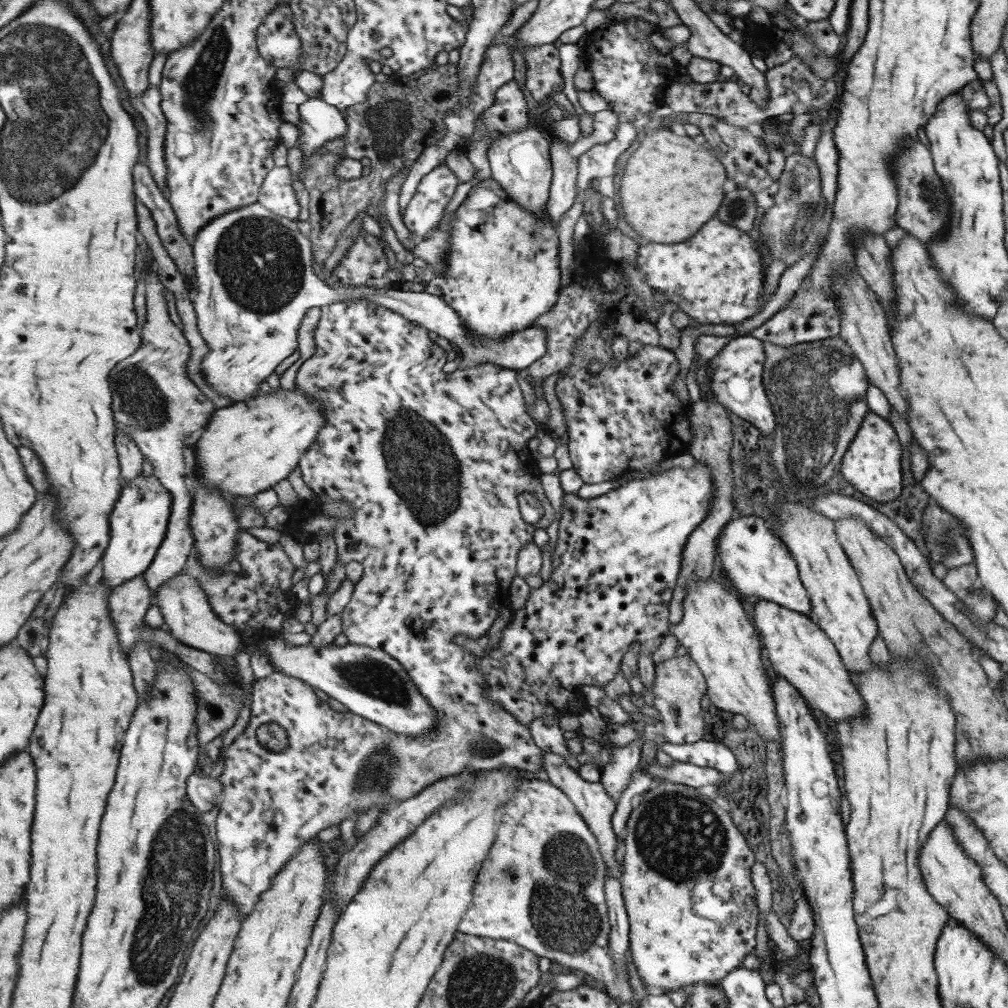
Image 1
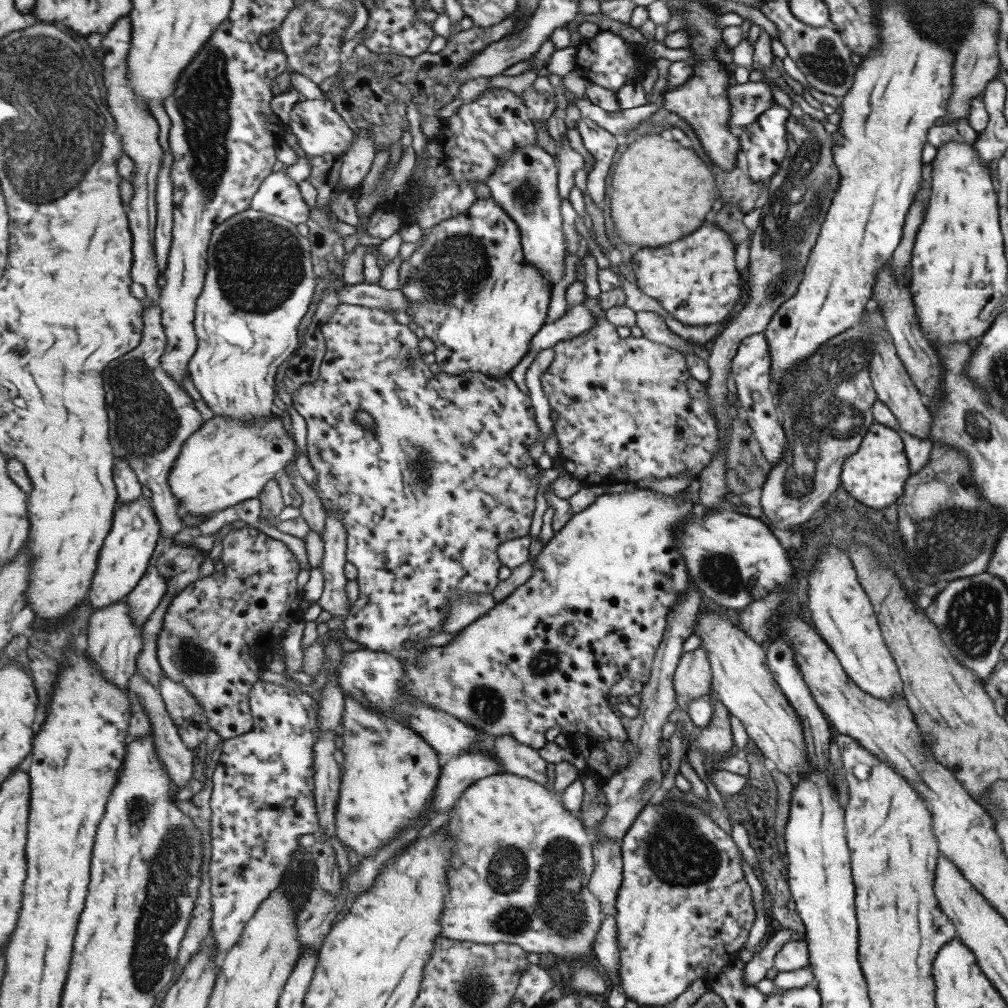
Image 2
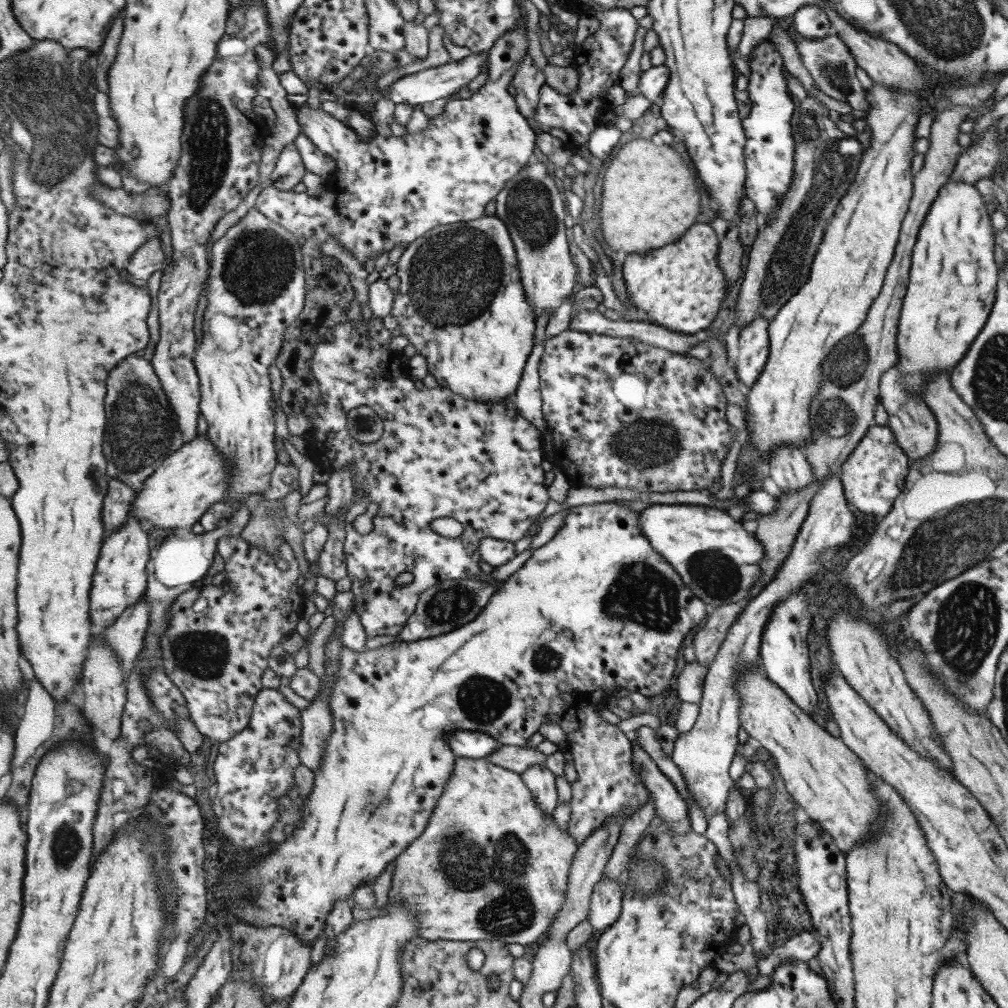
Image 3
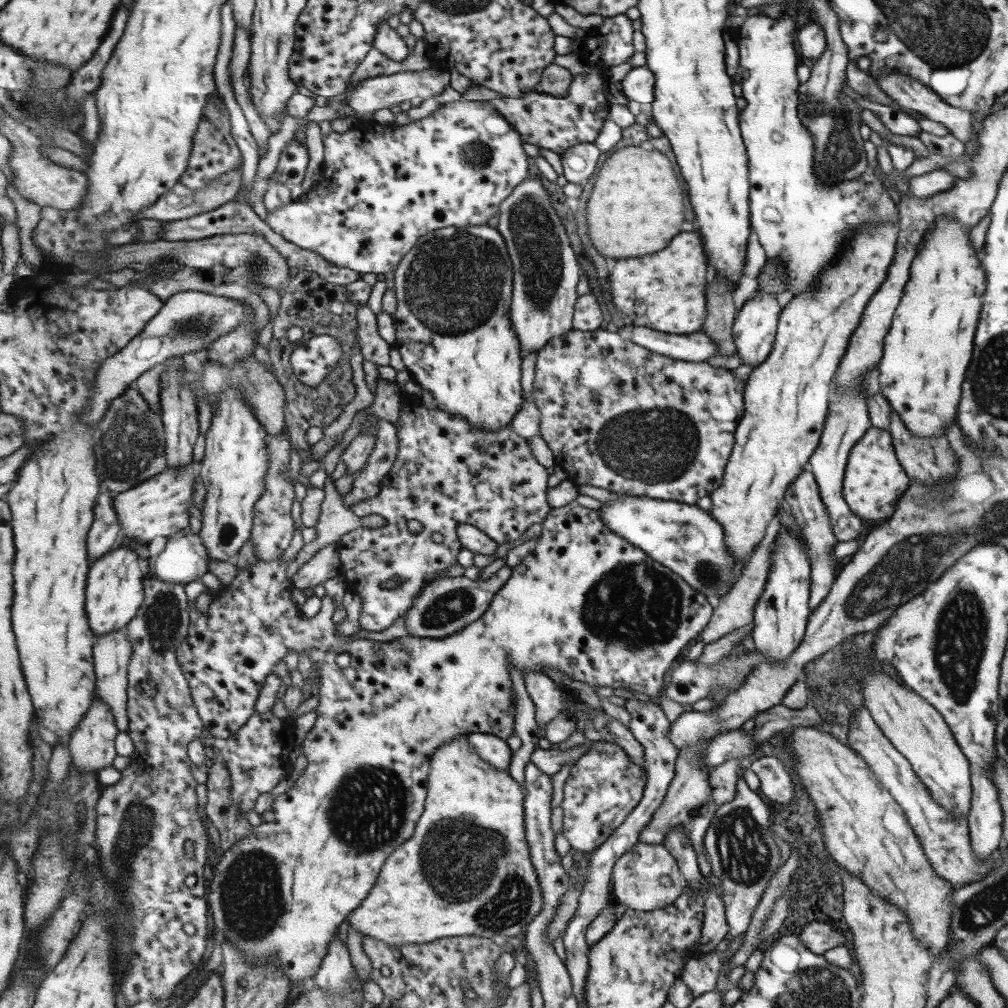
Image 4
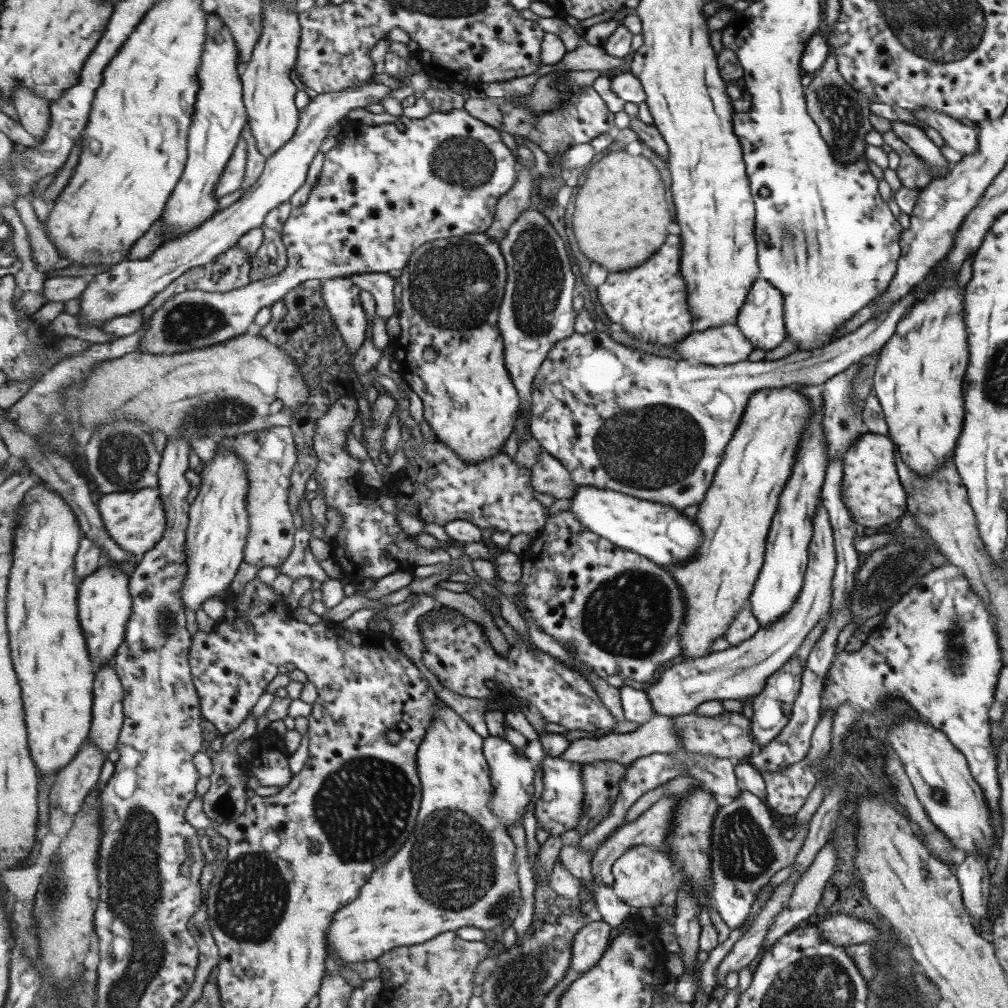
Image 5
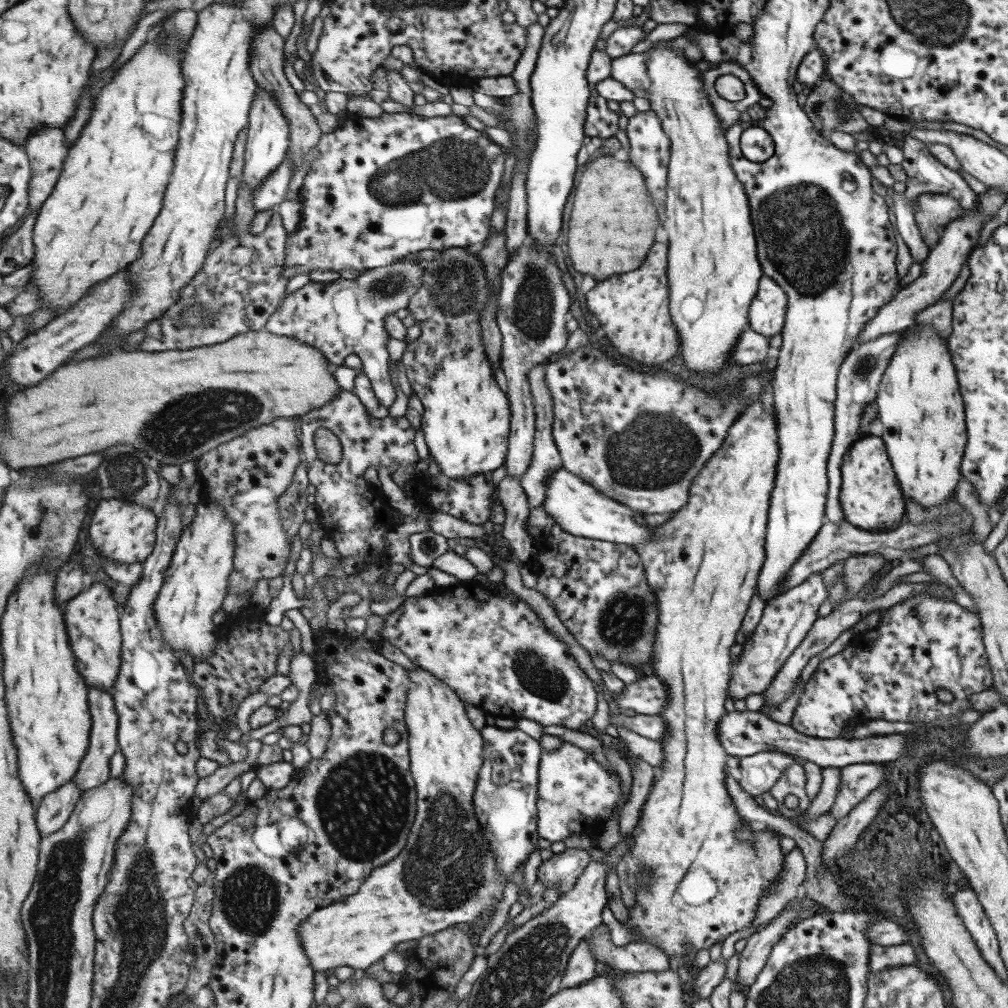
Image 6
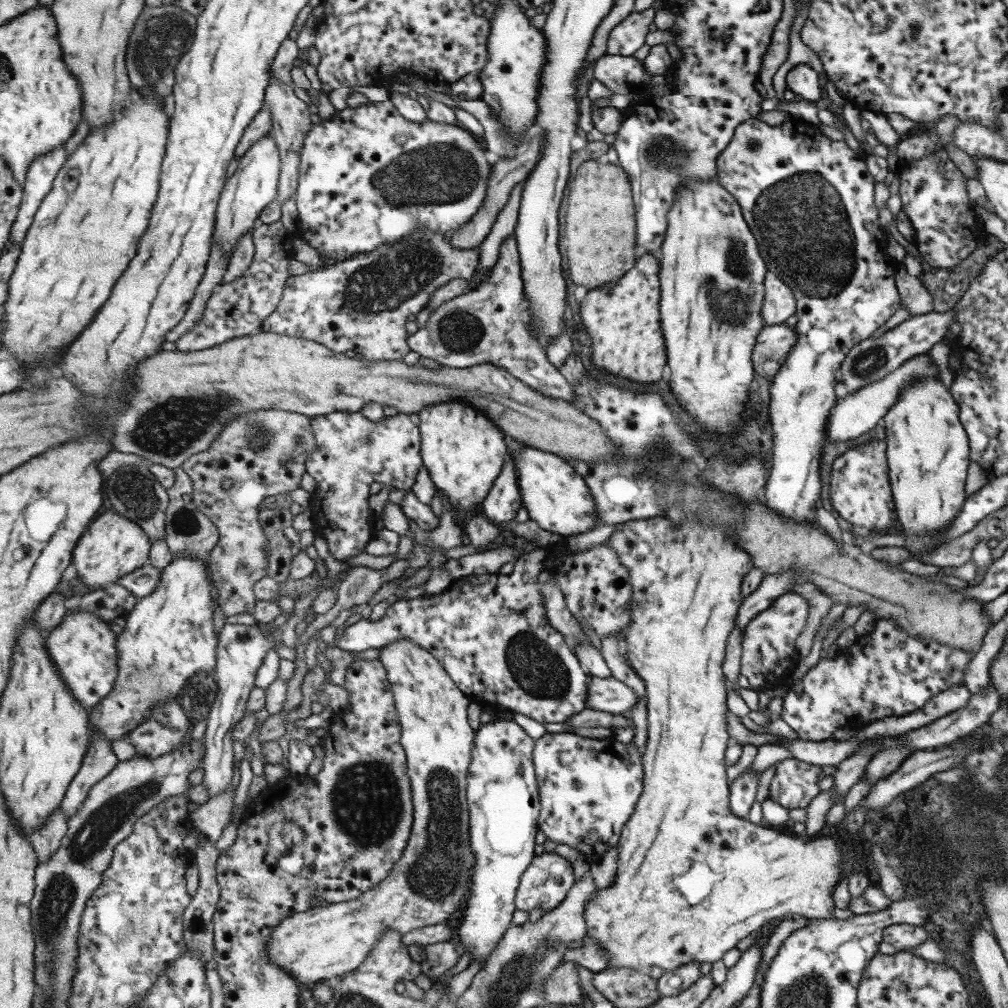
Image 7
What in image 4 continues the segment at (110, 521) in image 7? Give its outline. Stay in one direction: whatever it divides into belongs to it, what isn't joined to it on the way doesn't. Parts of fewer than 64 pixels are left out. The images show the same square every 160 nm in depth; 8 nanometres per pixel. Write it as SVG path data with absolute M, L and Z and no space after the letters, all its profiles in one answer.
M193 460L185 467L167 468L167 471L152 476L134 489L120 492L114 498L114 507L118 511L121 527L125 531L127 542L146 544L157 536L169 538L173 534L189 529L188 510L194 504L196 482L200 480L202 462Z

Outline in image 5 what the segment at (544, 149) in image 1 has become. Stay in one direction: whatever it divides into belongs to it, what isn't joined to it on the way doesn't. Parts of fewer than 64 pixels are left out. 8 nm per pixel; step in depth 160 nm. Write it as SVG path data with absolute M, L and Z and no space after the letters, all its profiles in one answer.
M526 208L500 243L508 263L508 283L500 308L508 371L521 396L521 412L532 409L533 388L541 365L553 347L573 332L571 296L575 278L569 272L565 242L553 224L535 208Z

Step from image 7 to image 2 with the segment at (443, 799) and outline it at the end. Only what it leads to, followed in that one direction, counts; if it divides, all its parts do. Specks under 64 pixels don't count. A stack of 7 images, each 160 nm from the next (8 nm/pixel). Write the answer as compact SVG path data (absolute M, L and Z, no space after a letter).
M502 771L483 777L469 785L461 798L458 798L458 801L448 810L448 814L450 814L450 819L441 827L452 832L452 836L456 836L456 838L452 840L454 842L453 868L449 868L449 896L445 898L445 900L449 900L449 908L445 908L443 937L472 941L478 944L517 944L529 953L552 953L562 960L583 959L587 958L586 956L589 954L593 954L596 934L600 928L600 922L604 918L604 912L601 910L601 902L593 897L588 888L588 882L595 868L592 844L583 822L579 818L572 817L569 811L565 811L559 793L551 786L545 786L535 780Z

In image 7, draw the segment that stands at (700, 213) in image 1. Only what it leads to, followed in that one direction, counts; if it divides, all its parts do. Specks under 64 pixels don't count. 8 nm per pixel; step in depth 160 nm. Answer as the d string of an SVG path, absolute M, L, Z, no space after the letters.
M595 159L586 160L569 180L568 190L564 216L566 272L573 284L581 284L587 291L603 283L611 284L636 261L633 260L633 202L627 174L620 166L601 164Z

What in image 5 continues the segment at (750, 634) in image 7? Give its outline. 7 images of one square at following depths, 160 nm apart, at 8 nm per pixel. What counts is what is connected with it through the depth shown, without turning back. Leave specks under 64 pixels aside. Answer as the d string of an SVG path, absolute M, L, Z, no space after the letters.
M818 504L811 520L806 571L797 598L787 612L767 627L757 629L751 638L737 648L710 652L707 656L688 658L665 670L643 692L648 696L652 711L661 716L693 713L695 707L707 700L739 700L761 692L769 675L782 667L801 646L805 635L828 612L831 600L831 579L836 565L833 536L826 510Z

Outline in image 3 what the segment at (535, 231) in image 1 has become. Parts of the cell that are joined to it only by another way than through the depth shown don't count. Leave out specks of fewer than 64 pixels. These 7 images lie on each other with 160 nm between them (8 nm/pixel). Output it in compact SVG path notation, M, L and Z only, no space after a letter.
M496 214L485 215L477 220L433 228L427 235L420 236L406 247L397 263L397 275L400 277L400 285L392 308L392 316L398 322L401 334L406 336L416 349L415 353L426 358L428 373L436 378L438 384L451 389L453 393L461 394L461 397L465 399L483 403L497 403L497 401L513 398L520 387L529 357L536 347L533 338L535 338L535 330L537 330L537 316L533 312L532 305L528 303L528 295L525 292L520 273L516 243L504 220L501 220Z

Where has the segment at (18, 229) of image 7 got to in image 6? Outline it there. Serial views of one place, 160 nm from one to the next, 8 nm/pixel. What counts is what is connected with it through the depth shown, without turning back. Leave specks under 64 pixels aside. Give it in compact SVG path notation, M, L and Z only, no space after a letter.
M42 126L34 132L26 145L32 161L30 213L38 210L54 192L69 154L64 129Z

